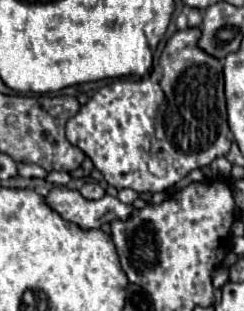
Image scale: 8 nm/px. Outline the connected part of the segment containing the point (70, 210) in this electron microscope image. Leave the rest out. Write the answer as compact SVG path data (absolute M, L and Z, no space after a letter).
M52 188L44 200L48 208L80 228L100 228L102 224L126 218L132 212L132 206L122 204L114 196L106 194L100 200L86 200L78 190L70 188Z

